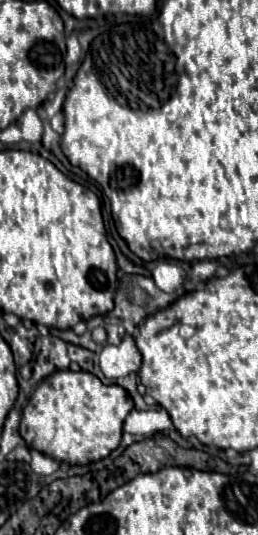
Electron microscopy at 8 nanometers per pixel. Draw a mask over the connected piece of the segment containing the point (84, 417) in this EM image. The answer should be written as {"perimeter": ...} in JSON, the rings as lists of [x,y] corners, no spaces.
{"perimeter":[[[57,370],[49,374],[23,408],[19,434],[33,450],[49,454],[67,464],[87,464],[101,460],[121,442],[123,420],[133,410],[133,400],[117,384],[103,384],[91,372]]]}

